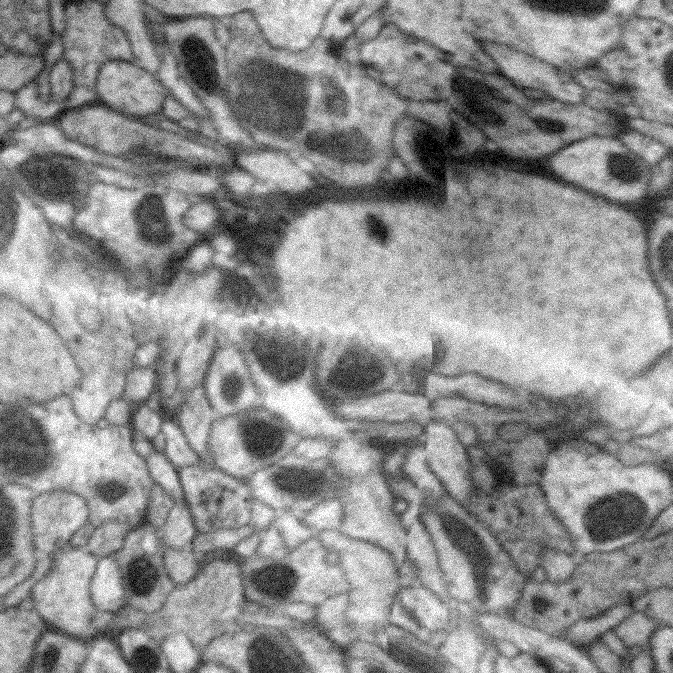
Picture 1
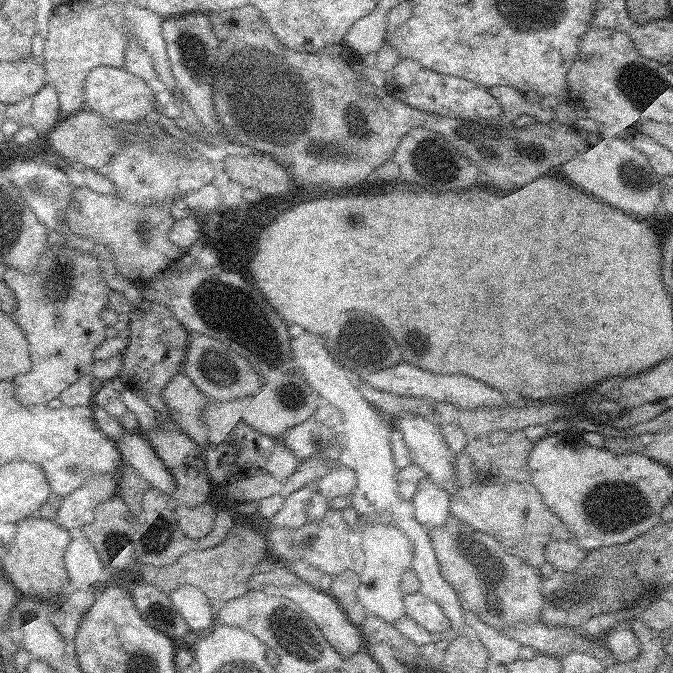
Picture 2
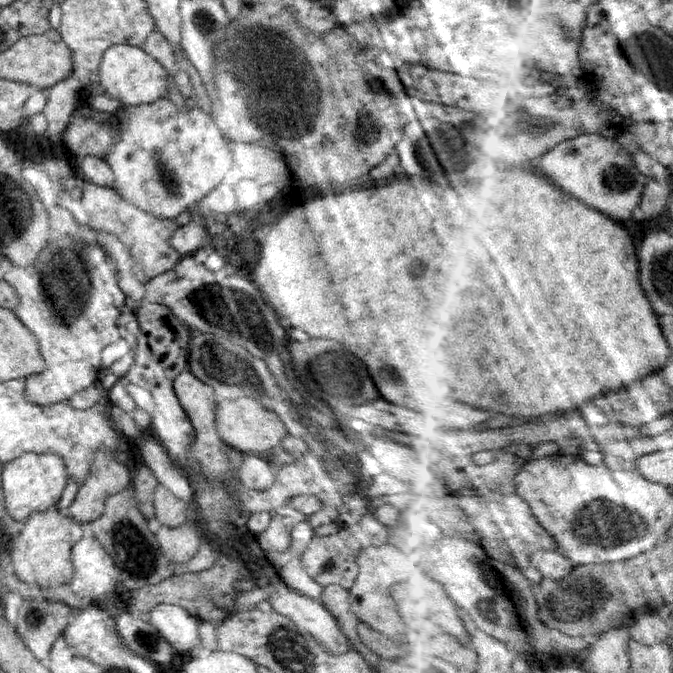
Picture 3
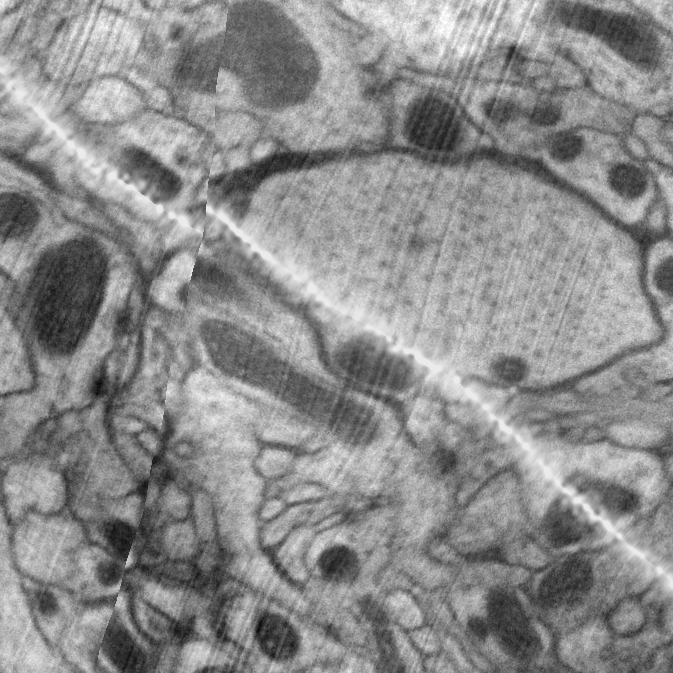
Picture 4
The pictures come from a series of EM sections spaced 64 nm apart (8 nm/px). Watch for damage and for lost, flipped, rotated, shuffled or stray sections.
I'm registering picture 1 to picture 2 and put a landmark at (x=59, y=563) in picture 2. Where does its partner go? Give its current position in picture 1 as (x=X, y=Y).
(x=80, y=587)

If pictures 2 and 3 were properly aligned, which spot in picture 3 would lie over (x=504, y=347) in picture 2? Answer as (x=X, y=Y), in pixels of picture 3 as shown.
(x=491, y=364)

